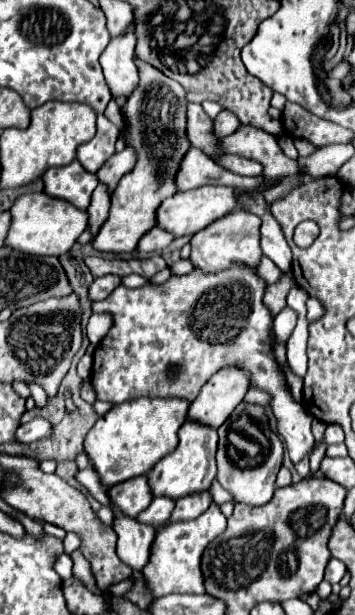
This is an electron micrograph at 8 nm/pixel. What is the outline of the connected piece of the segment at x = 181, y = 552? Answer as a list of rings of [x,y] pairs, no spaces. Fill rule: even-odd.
[[[212,502],[204,514],[182,524],[166,524],[154,538],[150,560],[144,568],[144,584],[150,588],[152,596],[164,594],[204,594],[204,578],[200,572],[200,556],[204,548],[226,528],[226,516],[220,512],[220,506]]]

